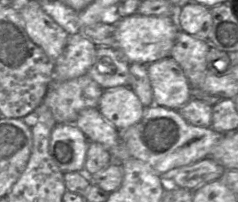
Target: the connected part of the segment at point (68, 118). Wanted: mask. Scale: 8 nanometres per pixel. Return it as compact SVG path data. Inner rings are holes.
M86 73L70 80L53 80L42 103L51 110L57 124L75 124L83 109L98 107L103 91Z

